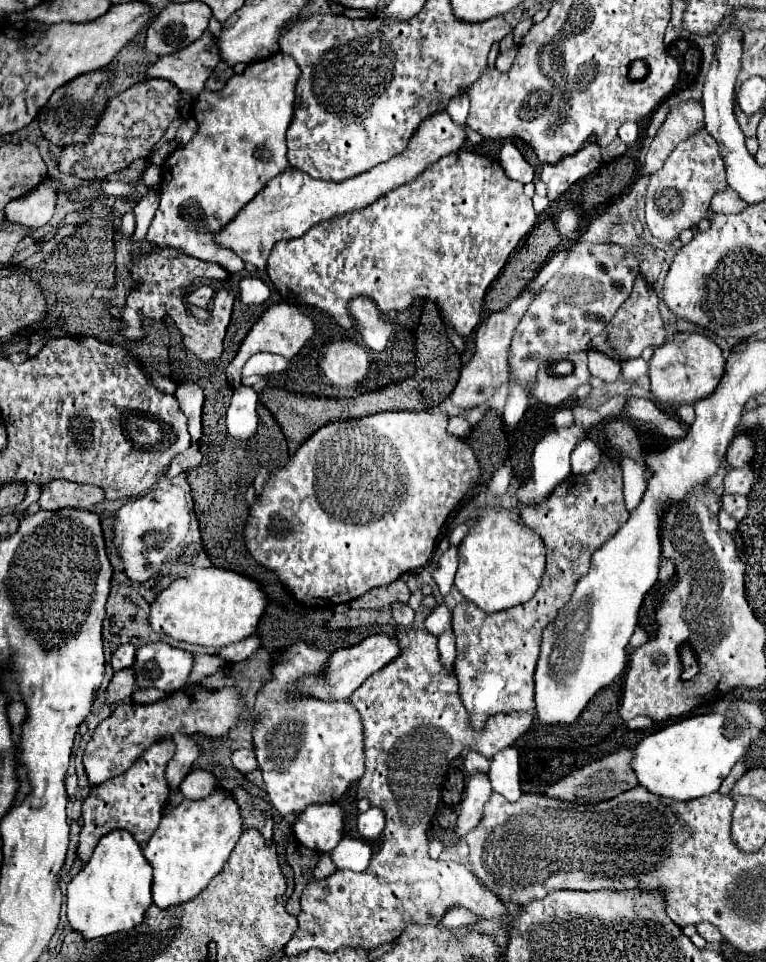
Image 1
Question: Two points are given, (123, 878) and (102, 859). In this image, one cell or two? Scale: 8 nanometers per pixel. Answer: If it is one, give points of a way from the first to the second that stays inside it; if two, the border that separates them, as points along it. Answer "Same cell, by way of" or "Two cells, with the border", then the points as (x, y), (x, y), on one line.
Same cell, by way of (116, 865)

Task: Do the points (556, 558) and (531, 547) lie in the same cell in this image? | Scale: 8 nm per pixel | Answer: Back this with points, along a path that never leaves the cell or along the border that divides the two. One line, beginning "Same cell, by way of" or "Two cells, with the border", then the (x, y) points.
Two cells, with the border (524, 604), (537, 594), (537, 589), (545, 574), (547, 556), (545, 542), (539, 537), (538, 533), (535, 533), (533, 529), (523, 523), (519, 514)

